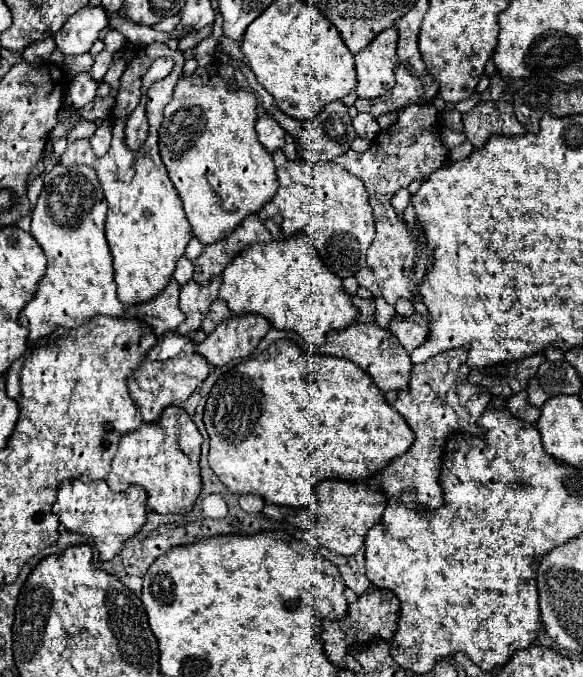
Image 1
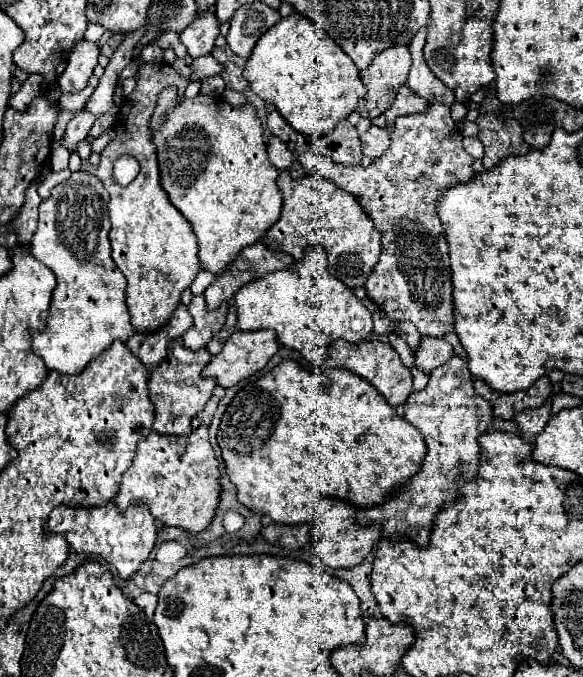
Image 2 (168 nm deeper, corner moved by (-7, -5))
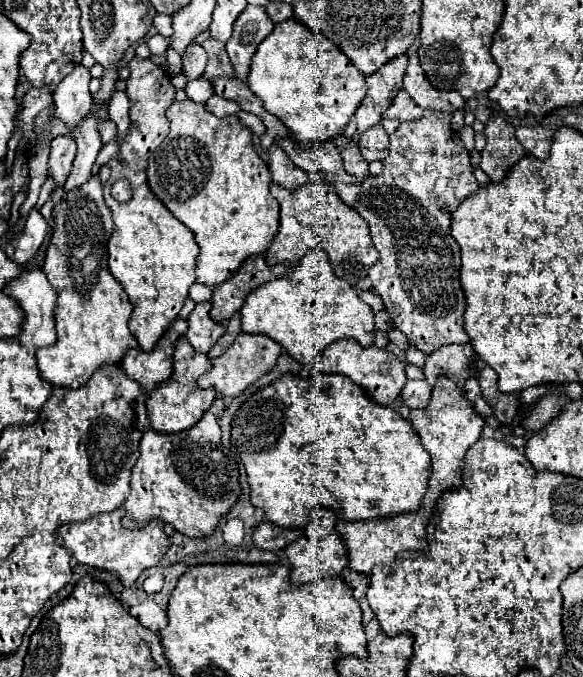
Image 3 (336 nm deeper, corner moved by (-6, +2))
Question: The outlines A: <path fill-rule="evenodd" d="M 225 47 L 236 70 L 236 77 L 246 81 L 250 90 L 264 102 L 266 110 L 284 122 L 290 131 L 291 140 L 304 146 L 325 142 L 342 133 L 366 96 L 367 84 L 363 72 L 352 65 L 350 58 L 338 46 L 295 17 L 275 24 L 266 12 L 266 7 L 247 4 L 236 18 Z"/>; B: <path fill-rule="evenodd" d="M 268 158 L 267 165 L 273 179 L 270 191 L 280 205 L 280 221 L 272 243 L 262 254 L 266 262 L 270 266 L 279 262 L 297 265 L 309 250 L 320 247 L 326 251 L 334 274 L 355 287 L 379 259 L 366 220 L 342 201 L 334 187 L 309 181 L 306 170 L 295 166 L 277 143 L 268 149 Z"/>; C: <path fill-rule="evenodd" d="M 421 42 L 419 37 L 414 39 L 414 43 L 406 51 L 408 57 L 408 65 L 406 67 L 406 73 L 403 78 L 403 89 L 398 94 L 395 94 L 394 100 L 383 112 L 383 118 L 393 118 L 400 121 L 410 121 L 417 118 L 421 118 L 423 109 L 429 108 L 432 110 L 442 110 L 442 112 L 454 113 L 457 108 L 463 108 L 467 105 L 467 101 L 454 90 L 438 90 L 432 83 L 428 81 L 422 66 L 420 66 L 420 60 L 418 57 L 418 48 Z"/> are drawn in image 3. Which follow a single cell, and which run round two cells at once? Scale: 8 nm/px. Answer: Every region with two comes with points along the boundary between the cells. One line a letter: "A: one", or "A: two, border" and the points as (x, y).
A: two, border (275, 24), (255, 49), (250, 58), (249, 71), (244, 79)
B: two, border (272, 181), (289, 189), (296, 188), (308, 181)
C: two, border (402, 89), (413, 99), (423, 108)

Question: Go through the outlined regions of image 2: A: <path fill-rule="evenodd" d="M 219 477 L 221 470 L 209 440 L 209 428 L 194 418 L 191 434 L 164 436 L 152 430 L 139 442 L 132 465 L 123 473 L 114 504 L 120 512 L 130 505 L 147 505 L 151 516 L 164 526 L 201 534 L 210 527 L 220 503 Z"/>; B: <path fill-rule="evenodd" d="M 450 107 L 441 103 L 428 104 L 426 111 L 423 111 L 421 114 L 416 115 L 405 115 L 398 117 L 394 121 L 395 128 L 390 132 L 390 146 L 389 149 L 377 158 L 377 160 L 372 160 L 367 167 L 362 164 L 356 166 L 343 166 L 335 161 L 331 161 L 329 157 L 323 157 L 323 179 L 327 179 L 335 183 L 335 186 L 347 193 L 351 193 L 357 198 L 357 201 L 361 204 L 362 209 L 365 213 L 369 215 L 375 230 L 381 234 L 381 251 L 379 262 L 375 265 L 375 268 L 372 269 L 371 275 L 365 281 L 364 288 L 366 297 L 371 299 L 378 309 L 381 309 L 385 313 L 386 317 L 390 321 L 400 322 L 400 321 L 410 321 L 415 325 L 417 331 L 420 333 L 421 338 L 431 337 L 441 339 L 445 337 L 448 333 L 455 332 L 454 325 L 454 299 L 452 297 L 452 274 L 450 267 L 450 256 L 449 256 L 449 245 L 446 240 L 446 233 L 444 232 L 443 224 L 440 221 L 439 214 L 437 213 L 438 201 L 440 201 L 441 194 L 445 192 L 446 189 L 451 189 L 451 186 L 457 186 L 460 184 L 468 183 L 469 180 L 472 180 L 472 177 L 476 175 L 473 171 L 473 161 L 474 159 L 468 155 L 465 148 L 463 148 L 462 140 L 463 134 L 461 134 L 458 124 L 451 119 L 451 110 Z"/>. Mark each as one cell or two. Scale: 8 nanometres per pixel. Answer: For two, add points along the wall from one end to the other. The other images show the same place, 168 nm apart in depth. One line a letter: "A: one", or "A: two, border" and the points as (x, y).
A: one
B: one

